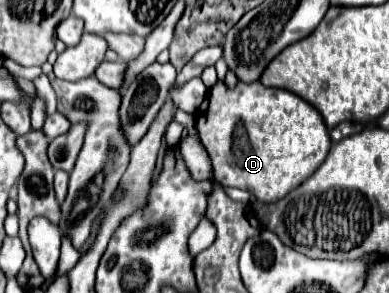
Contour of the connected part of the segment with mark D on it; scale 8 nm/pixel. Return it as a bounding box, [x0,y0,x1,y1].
[195,81,331,203]

